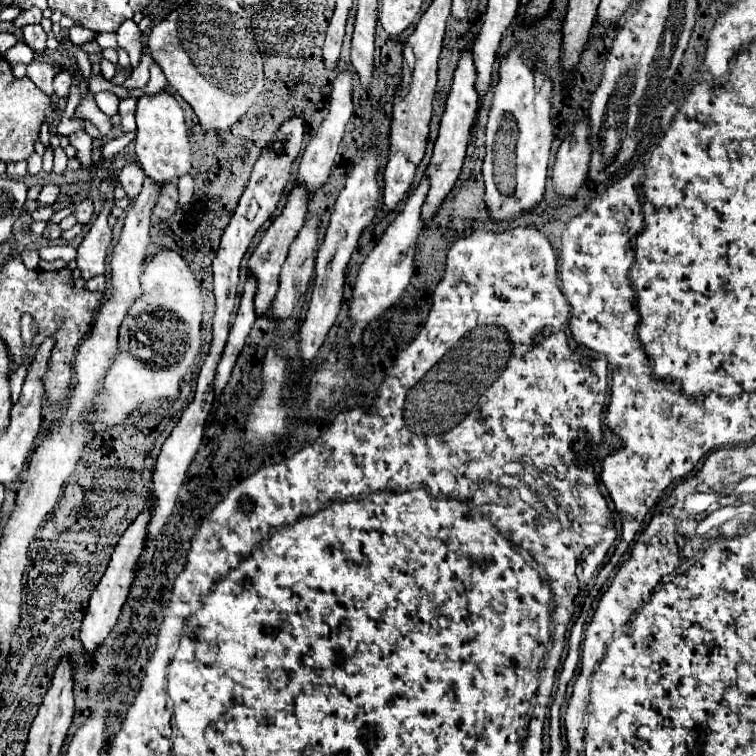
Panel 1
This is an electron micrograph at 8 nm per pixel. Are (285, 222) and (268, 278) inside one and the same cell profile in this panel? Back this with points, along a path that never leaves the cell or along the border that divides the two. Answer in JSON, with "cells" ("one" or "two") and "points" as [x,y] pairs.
{"cells":"one","points":[[268,270]]}

